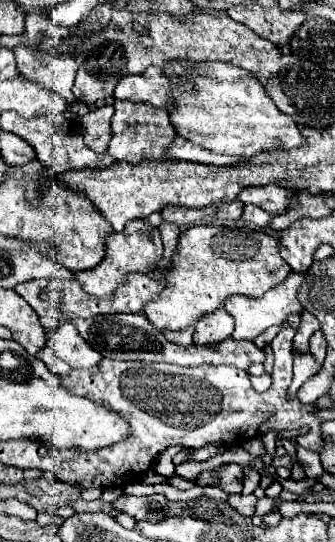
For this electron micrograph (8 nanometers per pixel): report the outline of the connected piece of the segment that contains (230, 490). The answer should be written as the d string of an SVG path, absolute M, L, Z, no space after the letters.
M224 464L219 468L200 473L197 477L198 486L216 486L226 494L240 494L242 492L242 478L244 472L238 464Z

